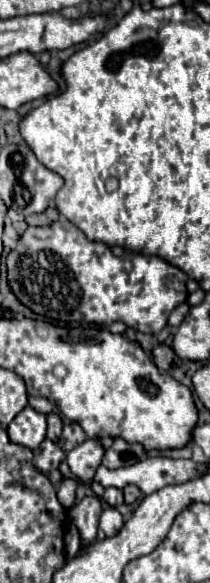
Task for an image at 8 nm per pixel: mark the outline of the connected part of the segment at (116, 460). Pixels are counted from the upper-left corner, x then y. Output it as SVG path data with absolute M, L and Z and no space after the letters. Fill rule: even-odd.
M115 438L113 446L105 452L103 466L107 468L125 468L133 466L137 462L143 462L149 456L149 452L143 448L143 444L131 444L123 438Z

